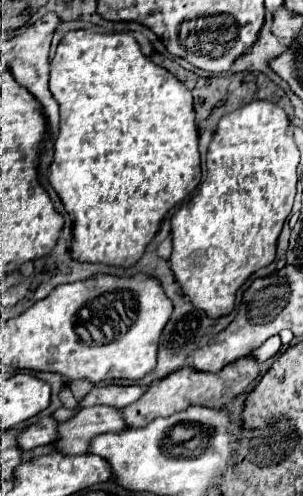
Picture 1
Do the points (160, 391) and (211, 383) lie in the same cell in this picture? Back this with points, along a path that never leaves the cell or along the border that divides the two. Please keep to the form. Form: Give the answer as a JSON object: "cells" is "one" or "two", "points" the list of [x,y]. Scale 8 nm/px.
{"cells":"one","points":[[168,399]]}

